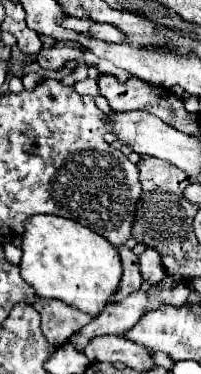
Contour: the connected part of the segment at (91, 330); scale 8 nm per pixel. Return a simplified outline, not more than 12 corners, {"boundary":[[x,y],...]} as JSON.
{"boundary":[[149,294],[111,302],[69,342],[77,350],[95,336],[123,334],[141,320]]}

